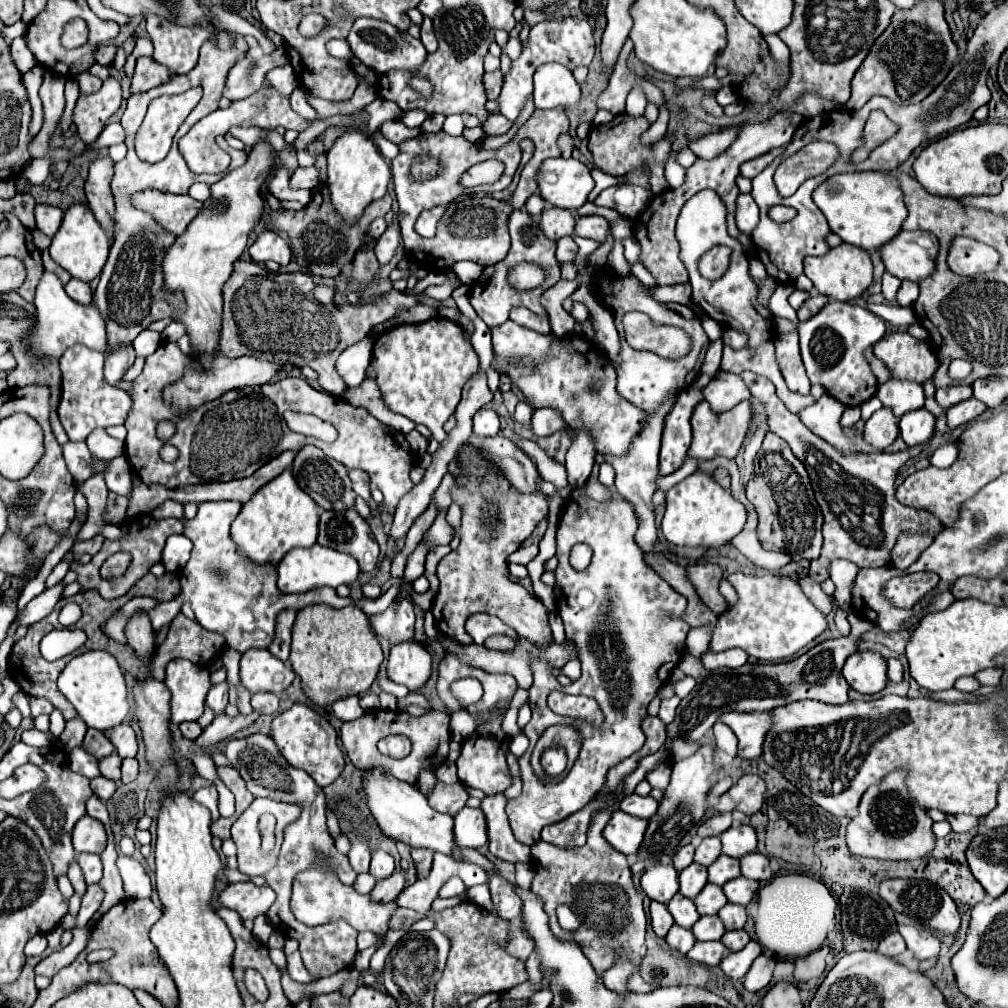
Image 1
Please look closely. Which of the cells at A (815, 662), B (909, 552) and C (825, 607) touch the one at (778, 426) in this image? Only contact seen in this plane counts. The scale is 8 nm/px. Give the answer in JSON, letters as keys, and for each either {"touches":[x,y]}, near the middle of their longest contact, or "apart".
{"A":{"touches":[843,559]},"B":{"touches":[900,537]},"C":{"touches":[813,579]}}

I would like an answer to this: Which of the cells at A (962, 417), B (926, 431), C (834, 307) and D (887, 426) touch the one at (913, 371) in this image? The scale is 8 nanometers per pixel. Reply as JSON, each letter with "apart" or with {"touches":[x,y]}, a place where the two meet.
{"A":"apart","B":"apart","C":{"touches":[878,339]},"D":"apart"}

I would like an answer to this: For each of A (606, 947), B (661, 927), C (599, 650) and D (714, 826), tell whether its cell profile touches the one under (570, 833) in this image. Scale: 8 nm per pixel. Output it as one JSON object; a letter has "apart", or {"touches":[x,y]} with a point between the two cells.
{"A":{"touches":[586,832]},"B":"apart","C":{"touches":[564,819]},"D":"apart"}

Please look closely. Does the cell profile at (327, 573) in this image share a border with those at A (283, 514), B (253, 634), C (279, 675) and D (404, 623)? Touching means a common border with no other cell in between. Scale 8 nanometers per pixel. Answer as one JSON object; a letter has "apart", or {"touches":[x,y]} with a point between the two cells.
{"A":{"touches":[295,547]},"B":{"touches":[301,592]},"C":"apart","D":"apart"}

